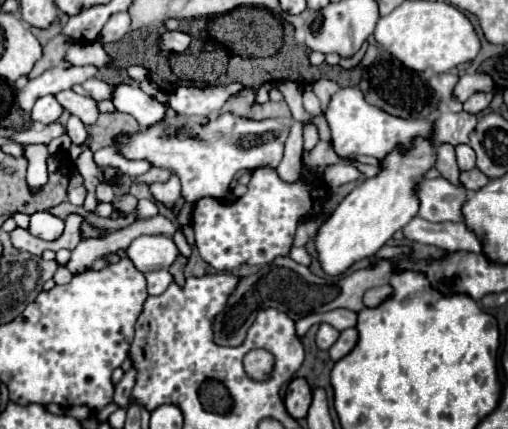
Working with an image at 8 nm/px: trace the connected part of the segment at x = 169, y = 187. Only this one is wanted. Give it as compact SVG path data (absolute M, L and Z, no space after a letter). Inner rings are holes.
M171 175L171 179L163 185L149 185L149 189L151 189L151 195L157 203L163 203L167 209L175 209L177 199L181 195L181 185L175 175Z

